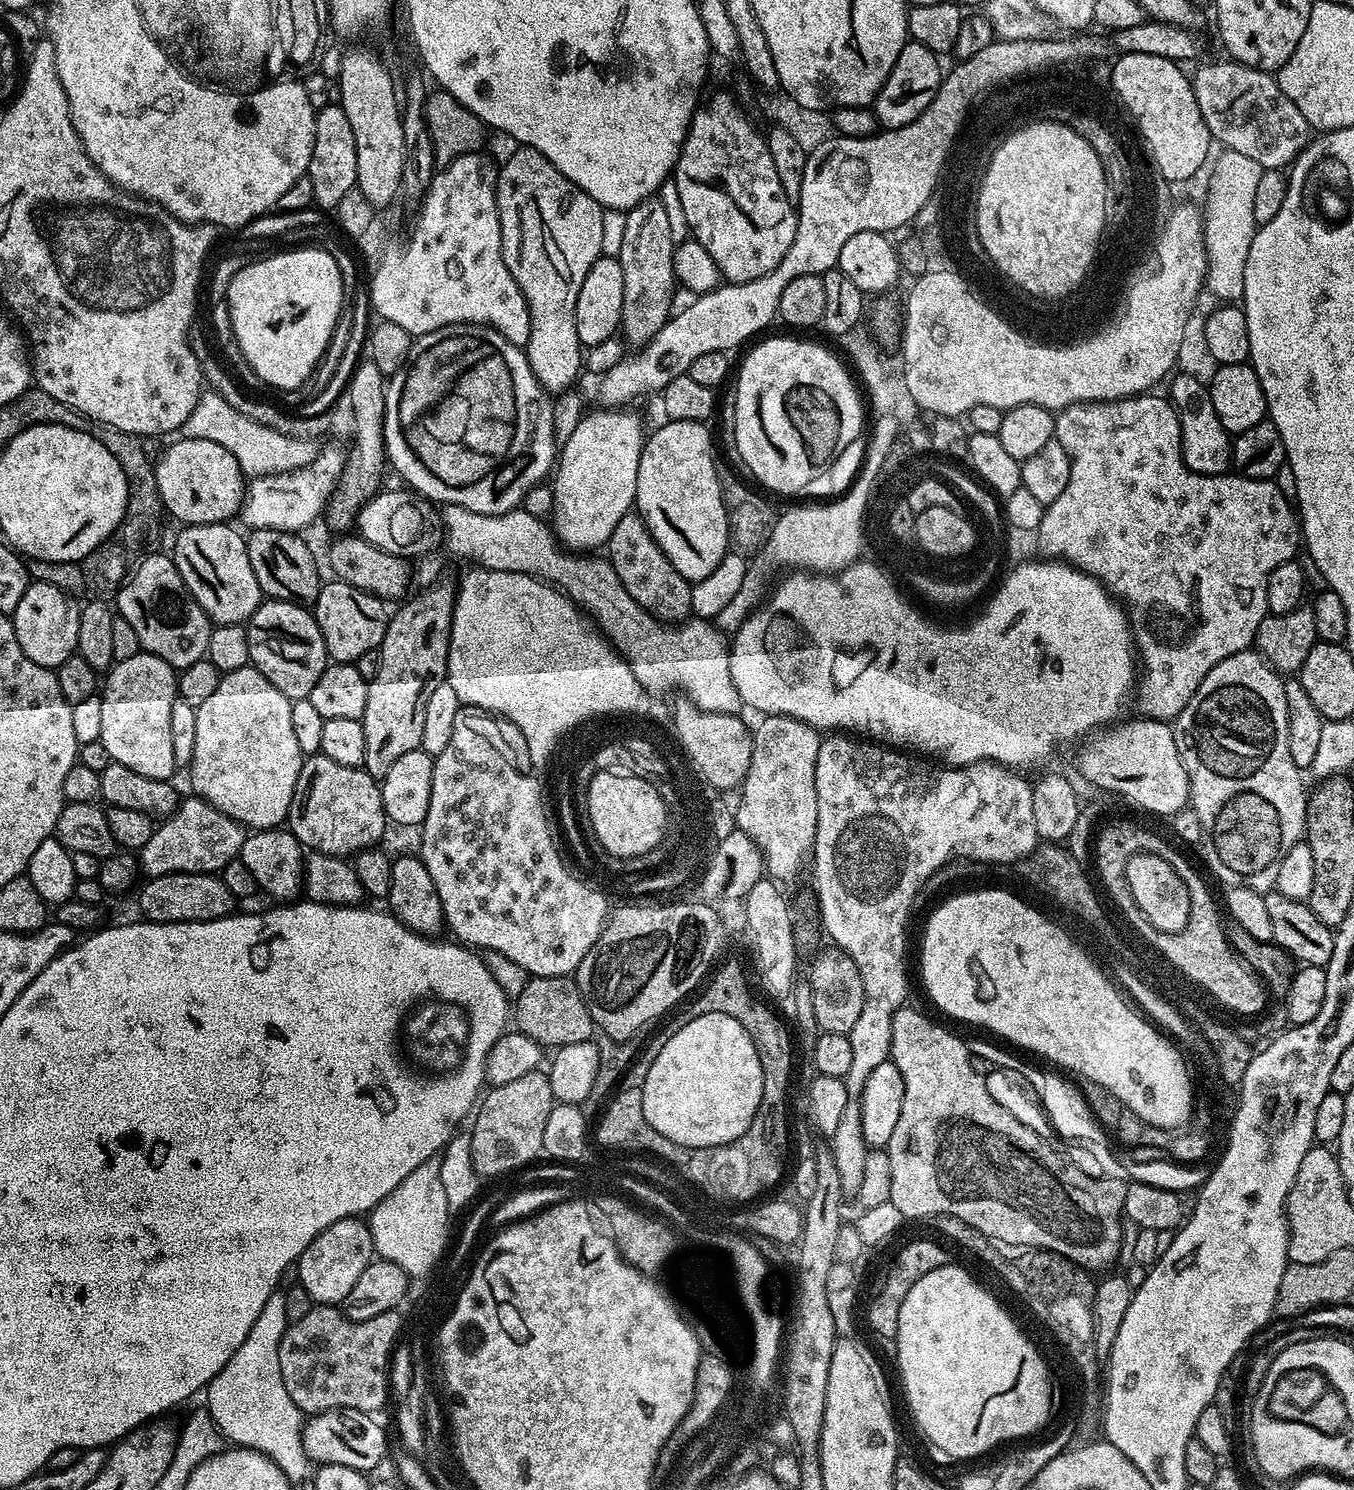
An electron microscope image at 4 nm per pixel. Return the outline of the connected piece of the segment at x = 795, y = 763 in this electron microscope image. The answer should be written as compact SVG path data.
M764 716L761 721L752 732L750 770L738 792L740 805L734 808L735 827L745 832L763 851L767 875L777 882L785 882L794 879L803 868L805 871L806 861L814 846L818 826L816 763L822 736L806 722L789 716Z

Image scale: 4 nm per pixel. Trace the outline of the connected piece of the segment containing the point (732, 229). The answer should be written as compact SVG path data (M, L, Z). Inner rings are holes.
M731 91L720 92L717 96L712 96L703 101L697 107L696 112L692 116L692 120L688 124L688 133L684 139L684 144L680 148L680 157L676 159L676 167L674 169L674 181L676 180L676 200L680 203L680 212L684 215L684 220L688 223L691 239L696 240L702 246L706 246L706 254L710 254L710 258L714 258L714 262L718 266L721 277L725 281L733 284L745 284L754 278L762 278L762 274L770 274L770 270L774 270L778 266L778 262L782 262L782 258L786 254L786 250L790 250L790 242L794 242L794 234L796 233L796 213L794 202L786 194L786 190L782 190L782 178L778 178L778 173L774 170L774 162L770 158L770 150L767 148L765 133L759 132L754 125L748 121L749 114L739 101L734 97Z

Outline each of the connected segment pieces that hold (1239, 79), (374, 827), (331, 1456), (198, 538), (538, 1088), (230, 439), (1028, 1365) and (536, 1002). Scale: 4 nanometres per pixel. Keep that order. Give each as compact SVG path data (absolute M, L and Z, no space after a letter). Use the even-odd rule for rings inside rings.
M1224 58L1221 64L1201 63L1190 79L1194 98L1198 102L1198 110L1202 110L1202 118L1210 130L1213 141L1223 146L1227 151L1246 154L1246 158L1254 158L1264 170L1284 170L1296 160L1296 155L1307 146L1310 139L1310 129L1306 118L1302 118L1302 110L1282 94L1275 75L1251 68L1245 64L1238 64L1231 58Z
M319 754L305 759L294 786L294 798L290 802L286 821L287 830L301 846L314 852L324 852L327 856L348 858L363 848L379 845L384 836L384 824L386 817L377 777L370 775L362 766L341 766L339 762L334 762L334 758Z
M349 1408L335 1412L319 1412L316 1416L307 1417L301 1434L302 1446L309 1461L317 1465L337 1464L338 1466L350 1466L354 1470L368 1474L376 1470L380 1464L385 1463L388 1452L388 1440L384 1437L384 1428L376 1421L375 1415L366 1412L355 1412Z
M189 524L181 527L176 536L176 549L170 552L176 562L182 582L202 606L208 619L216 624L244 624L262 603L258 578L250 566L248 546L243 535L223 524Z
M540 1070L522 1074L514 1082L489 1087L475 1109L476 1121L470 1128L473 1168L477 1175L504 1176L541 1155L542 1134L546 1134L546 1118L550 1118L553 1103L550 1082Z
M211 390L201 391L194 410L190 410L190 418L186 418L186 422L180 427L179 435L186 440L202 438L206 442L218 442L218 446L234 454L238 466L248 478L278 475L280 472L297 471L312 465L318 449L315 439L290 437L262 425L261 422L252 421Z
M955 1262L922 1274L922 1278L910 1286L910 1294L906 1294L902 1310L898 1310L894 1347L904 1396L917 1426L938 1451L956 1460L980 1456L998 1447L1003 1440L1028 1436L1038 1431L1052 1412L1053 1381L1041 1349L1036 1349L1024 1337L1011 1314Z
M534 976L525 983L524 989L514 998L514 1024L522 1034L534 1038L542 1046L549 1044L555 1050L570 1042L591 1040L594 1036L594 1025L590 1018L590 1010L586 1010L586 1002L572 976Z

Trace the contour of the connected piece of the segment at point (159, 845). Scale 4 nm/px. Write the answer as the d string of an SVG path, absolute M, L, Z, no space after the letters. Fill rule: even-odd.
M192 794L181 799L176 811L153 827L150 842L138 849L138 868L145 877L175 872L219 873L226 862L237 859L246 837L244 825Z

